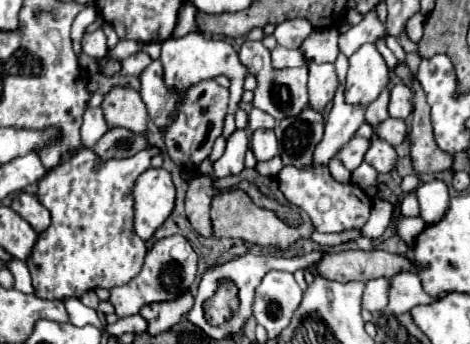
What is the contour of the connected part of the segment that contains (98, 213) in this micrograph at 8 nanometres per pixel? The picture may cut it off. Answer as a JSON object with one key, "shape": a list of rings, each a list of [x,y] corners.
{"shape":[[[149,145],[145,151],[129,159],[101,159],[93,149],[81,149],[71,155],[65,163],[47,171],[37,183],[37,199],[51,211],[51,225],[47,231],[39,233],[33,253],[27,259],[27,267],[33,277],[33,285],[39,297],[63,299],[63,297],[81,297],[85,291],[105,287],[111,289],[115,285],[123,285],[131,281],[143,267],[143,259],[147,253],[145,241],[135,235],[133,229],[133,185],[135,179],[151,167],[153,155],[161,155],[161,149]]]}

